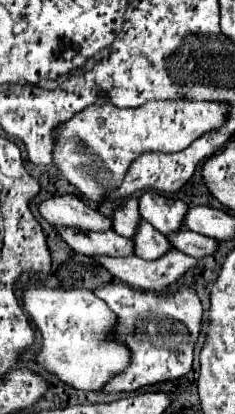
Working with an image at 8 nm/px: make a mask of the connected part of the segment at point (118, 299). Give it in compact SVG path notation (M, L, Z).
M112 284L98 288L98 298L102 298L118 316L118 336L132 350L132 364L126 372L118 374L104 392L130 392L146 384L156 384L164 380L176 380L190 372L194 346L200 338L202 328L202 304L192 288L180 288L172 294L154 294L144 290L134 290L126 284Z

